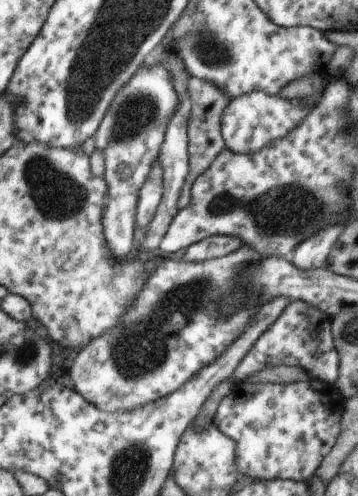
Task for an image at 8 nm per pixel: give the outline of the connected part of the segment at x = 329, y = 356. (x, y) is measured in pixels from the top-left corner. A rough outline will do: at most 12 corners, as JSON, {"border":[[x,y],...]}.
{"border":[[292,301],[234,371],[284,364],[334,384],[332,319]]}

